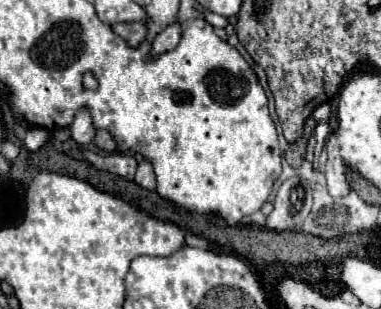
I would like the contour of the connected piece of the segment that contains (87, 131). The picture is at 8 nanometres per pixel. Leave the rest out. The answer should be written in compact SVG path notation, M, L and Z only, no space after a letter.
M81 109L71 125L71 139L79 145L79 147L85 147L93 141L95 137L95 129L93 129L93 121L89 117L89 111L87 109Z

